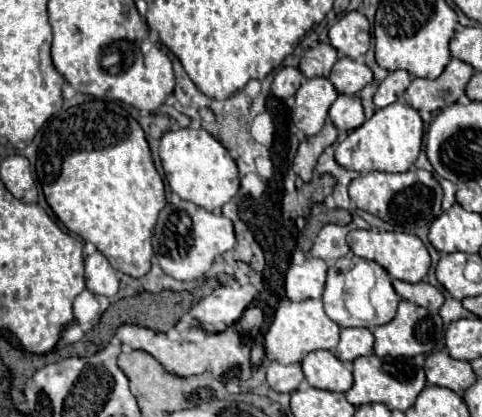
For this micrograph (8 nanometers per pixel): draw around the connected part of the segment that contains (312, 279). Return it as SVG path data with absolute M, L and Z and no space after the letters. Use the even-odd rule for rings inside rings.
M308 257L302 265L292 265L286 273L286 297L290 301L321 299L328 265L324 259Z

